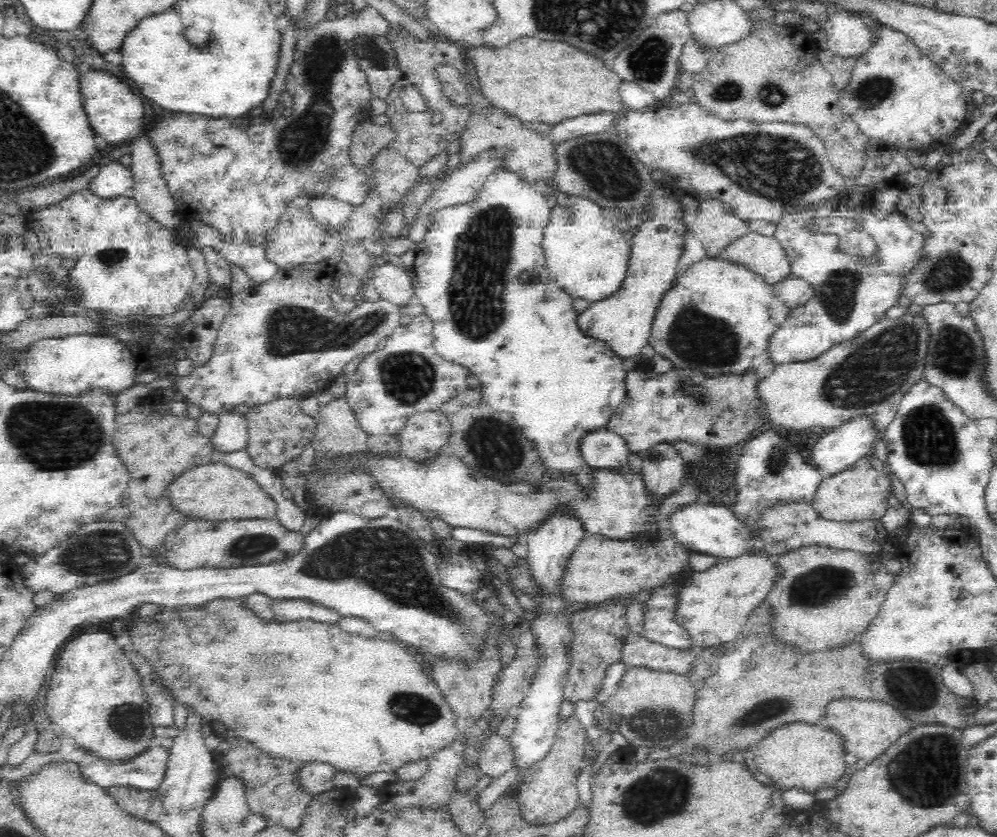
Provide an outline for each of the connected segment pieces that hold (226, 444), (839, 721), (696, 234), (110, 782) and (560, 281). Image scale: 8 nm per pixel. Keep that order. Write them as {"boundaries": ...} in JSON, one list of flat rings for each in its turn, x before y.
{"boundaries":[[[222,412,218,415,218,424,211,432,209,441,211,442,211,450,220,456,230,456,230,454,243,452,243,448,247,443,247,422,239,413]],[[838,697,829,700,824,709,822,720,826,722,824,730,832,730,839,736,841,747,845,753,843,759,849,765,862,758,872,762,882,754,899,736,912,728,911,720,896,710,891,704,876,702,876,700,860,700,850,697]],[[719,198,700,199,696,218,689,222,689,236,695,238,706,249,707,256,715,257,719,250,725,248,733,240,744,236,749,231,749,223,741,219,734,207]],[[154,740,150,750,134,760,110,762,95,759,89,766,82,765,82,770,88,779,107,789,122,786,156,791,166,776,170,750]],[[560,192,549,218,541,245,552,283,566,290,566,295,585,298,590,303,615,293,624,280,630,254,630,241,616,222,608,224,604,209,595,202]]]}

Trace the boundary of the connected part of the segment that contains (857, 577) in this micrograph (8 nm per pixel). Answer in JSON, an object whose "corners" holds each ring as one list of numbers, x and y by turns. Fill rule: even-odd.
{"corners":[[812,545,774,560,783,567,784,578,770,590,763,603,769,612,769,637,777,644,789,646,797,652,814,653,839,649,853,642,855,636,860,634,880,611,886,591,893,583,893,575,878,561,877,556,869,557,868,554,855,550]]}

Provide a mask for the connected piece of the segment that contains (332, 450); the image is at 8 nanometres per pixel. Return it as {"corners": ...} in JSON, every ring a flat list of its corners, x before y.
{"corners":[[346,398,335,399,321,408,312,449,313,474,304,483,303,495,308,515,324,519,338,512,347,512,370,522,393,514,391,500,380,485,378,477,369,468,368,434,356,420]]}

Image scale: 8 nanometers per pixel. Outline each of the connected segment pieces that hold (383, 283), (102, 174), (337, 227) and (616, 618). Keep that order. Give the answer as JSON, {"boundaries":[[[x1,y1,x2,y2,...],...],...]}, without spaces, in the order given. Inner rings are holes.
{"boundaries":[[[386,262,380,268,372,269,370,277,378,294,384,300,406,304,410,296,415,294,411,276,402,264,395,266]],[[116,160,99,168,98,175,89,181,88,187,102,198,116,198,132,185,131,167]],[[332,195,318,196,310,199,308,203,316,220,335,234,341,231,354,208,350,203,338,200]],[[591,604,567,617,569,639,563,644,563,656,567,658,564,688,561,702,576,704,578,700,598,699,602,694,606,670,620,662,624,646,631,632,626,623,626,610,622,604]]]}

